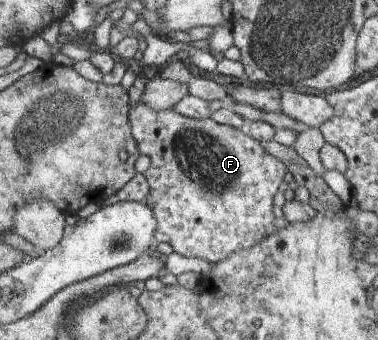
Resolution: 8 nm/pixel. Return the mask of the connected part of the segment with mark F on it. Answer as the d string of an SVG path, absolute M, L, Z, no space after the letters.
M142 96L140 97L140 101L130 109L130 120L139 151L151 160L151 167L144 173L151 186L147 203L152 207L158 219L155 238L160 243L171 244L176 253L180 253L185 257L201 258L213 265L214 263L219 263L222 259L226 259L228 255L236 251L254 247L256 243L259 243L262 239L266 239L268 235L278 230L276 228L276 192L280 192L280 184L282 184L282 180L284 180L284 176L286 176L286 172L289 170L284 161L269 153L264 144L259 140L256 140L252 136L247 136L242 130L233 126L220 124L212 117L204 120L187 117L180 114L175 107L157 111L148 103L144 103Z

